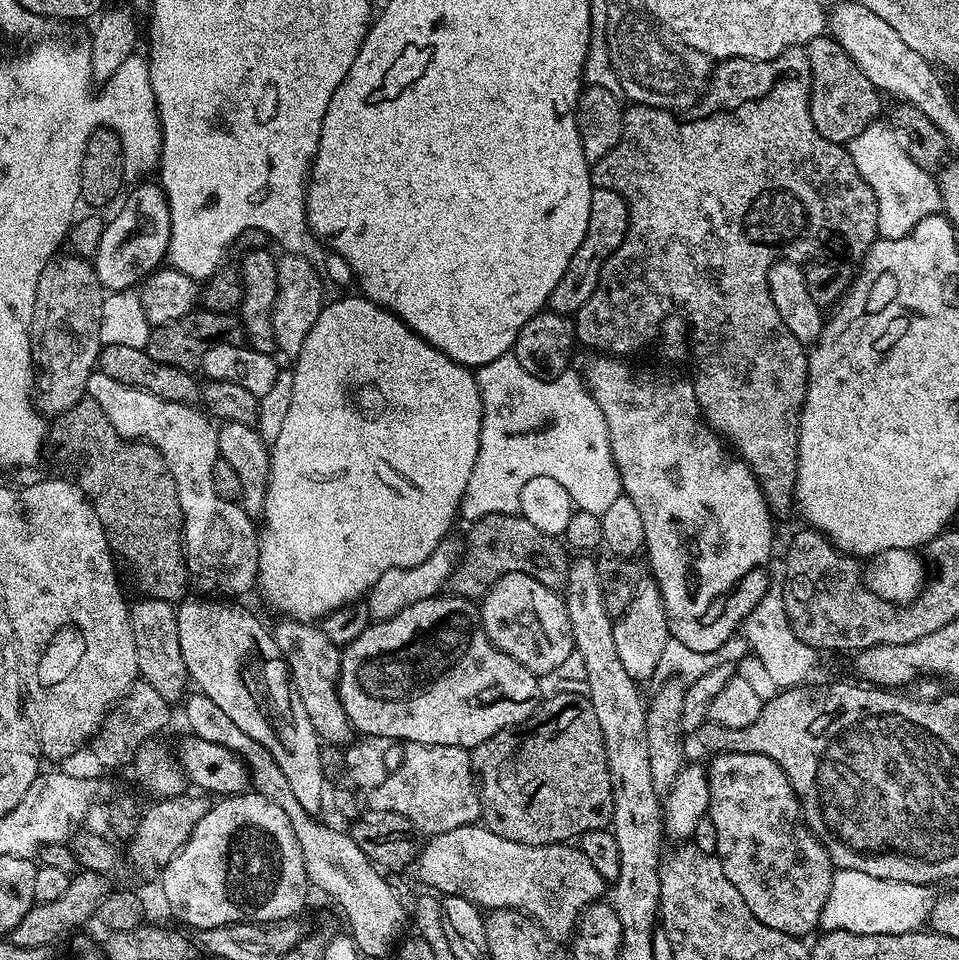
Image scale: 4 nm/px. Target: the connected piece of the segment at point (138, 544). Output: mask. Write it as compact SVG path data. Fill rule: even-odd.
M87 398L70 406L62 419L51 421L46 440L56 448L64 444L63 420L68 427L68 460L80 464L79 486L91 500L98 522L102 522L109 548L128 563L145 597L184 600L190 588L184 561L184 515L178 502L178 486L159 450L143 440L128 440L118 434L110 426L110 418L102 414L102 406Z

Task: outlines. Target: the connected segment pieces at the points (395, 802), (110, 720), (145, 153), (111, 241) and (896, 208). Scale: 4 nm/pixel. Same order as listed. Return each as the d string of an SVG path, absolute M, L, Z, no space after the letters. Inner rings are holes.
M408 743L403 747L404 762L389 771L382 786L367 789L366 804L372 812L402 814L417 833L428 836L458 830L458 826L475 824L481 819L480 794L472 775L469 749L426 743Z
M137 682L129 688L120 703L104 718L100 731L90 741L90 748L106 770L131 765L133 758L142 746L142 742L151 740L161 735L160 731L168 724L168 710L170 703L152 686Z
M133 54L118 66L116 73L103 85L104 96L112 107L112 113L106 120L107 127L118 134L122 142L124 155L124 175L129 181L136 182L148 171L155 169L160 162L162 134L160 133L160 115L156 113L154 90L150 86L148 61L143 55Z
M148 182L139 183L138 185L135 185L133 187L135 189L129 194L128 198L125 200L116 216L113 218L112 222L110 220L105 223L104 230L102 232L102 238L100 238L98 242L98 250L92 257L93 268L95 270L96 277L101 284L101 287L104 288L105 291L111 293L129 291L130 289L133 289L136 285L139 285L150 273L154 272L165 261L165 258L167 257L170 240L170 212L168 199L165 198L163 188L160 185L154 182L152 182L152 184L144 183Z
M873 122L846 146L858 174L878 198L878 230L886 240L909 236L922 218L941 211L940 185L937 177L910 158L905 141L891 123Z

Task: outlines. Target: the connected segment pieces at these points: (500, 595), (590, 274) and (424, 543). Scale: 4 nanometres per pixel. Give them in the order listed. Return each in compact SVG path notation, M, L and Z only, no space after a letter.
M525 572L506 574L483 596L480 604L480 621L483 622L486 634L495 648L510 654L510 658L514 658L534 673L552 672L555 668L562 667L568 659L573 659L574 645L570 618L566 614L566 606L561 593L542 586L542 582L538 582Z
M593 188L586 238L582 238L582 246L578 246L574 258L570 258L570 266L566 266L566 274L562 274L558 286L554 286L547 307L553 312L571 317L582 306L586 306L590 294L594 294L594 286L598 286L598 278L606 258L610 258L610 254L614 254L618 246L622 246L627 233L628 207L623 198L614 190Z
M355 294L356 296L344 296L341 300L325 303L324 309L318 314L318 322L314 322L314 326L310 326L310 334L306 334L306 342L302 342L302 350L294 357L294 363L291 365L290 371L294 374L294 398L290 398L290 410L286 413L285 420L282 421L282 431L278 434L276 441L270 445L270 478L268 479L268 489L266 490L266 498L264 499L264 510L262 513L262 521L264 520L264 528L259 529L260 538L260 557L258 558L258 592L264 595L264 600L272 608L280 611L279 615L284 618L294 620L306 620L309 622L319 621L328 613L338 610L343 604L351 604L363 597L374 586L374 582L378 582L378 578L382 578L382 574L386 574L386 570L394 570L395 568L409 568L410 566L418 566L418 562L426 562L426 558L430 558L430 554L434 554L434 550L441 544L443 540L449 539L452 523L458 520L460 503L462 502L462 494L466 490L466 482L470 482L470 470L474 470L474 462L478 458L478 450L480 449L480 435L482 434L482 414L484 407L482 406L482 398L478 390L478 382L476 381L476 373L473 369L466 367L464 364L451 360L446 354L442 354L442 350L438 350L434 346L430 346L430 342L426 342L417 334L403 324L392 312L388 312L382 306L375 304L373 300L369 300L363 294Z

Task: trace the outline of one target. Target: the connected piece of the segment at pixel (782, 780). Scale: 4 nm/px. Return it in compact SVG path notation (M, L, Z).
M720 752L708 762L708 816L718 837L715 855L751 913L771 929L807 937L819 927L834 876L828 851L803 821L790 780L768 755Z

